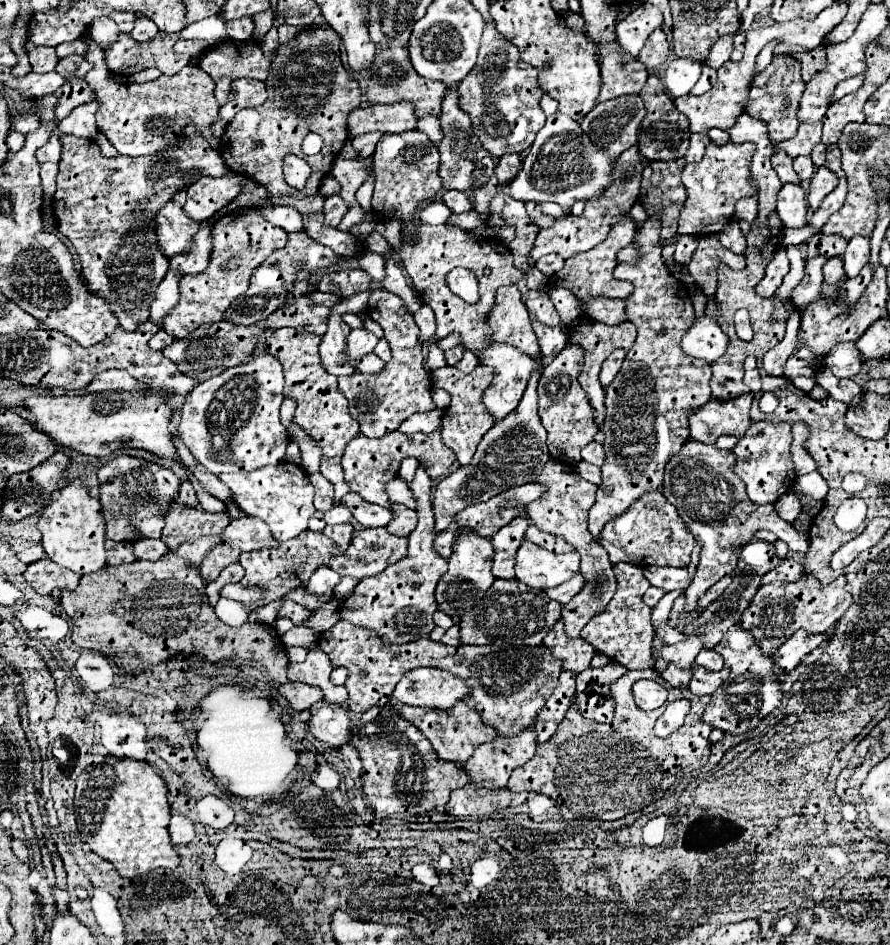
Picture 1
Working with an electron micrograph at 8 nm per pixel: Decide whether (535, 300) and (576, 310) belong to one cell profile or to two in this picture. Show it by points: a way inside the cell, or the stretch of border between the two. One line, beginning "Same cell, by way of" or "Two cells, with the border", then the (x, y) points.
Two cells, with the border (546, 287), (547, 292), (551, 295), (552, 301), (554, 302), (556, 311), (558, 311), (558, 313), (560, 314), (561, 324)

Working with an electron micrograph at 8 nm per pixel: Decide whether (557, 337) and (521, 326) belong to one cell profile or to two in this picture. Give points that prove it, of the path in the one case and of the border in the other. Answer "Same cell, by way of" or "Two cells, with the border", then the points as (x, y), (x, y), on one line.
Two cells, with the border (533, 320), (532, 327), (534, 333), (536, 334), (536, 337), (538, 338), (542, 361)

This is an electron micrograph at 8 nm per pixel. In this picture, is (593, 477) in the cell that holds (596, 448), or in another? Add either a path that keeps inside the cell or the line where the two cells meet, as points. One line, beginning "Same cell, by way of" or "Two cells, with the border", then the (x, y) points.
Two cells, with the border (581, 460), (587, 461), (588, 463), (594, 464), (595, 466), (601, 468)

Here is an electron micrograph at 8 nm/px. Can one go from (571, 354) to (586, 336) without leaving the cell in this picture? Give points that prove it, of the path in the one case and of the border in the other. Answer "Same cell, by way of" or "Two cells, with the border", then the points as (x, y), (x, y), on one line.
Two cells, with the border (568, 342), (577, 343), (586, 351), (582, 372), (578, 381), (582, 389), (588, 394), (590, 405), (595, 411), (595, 426), (598, 426), (600, 429)

